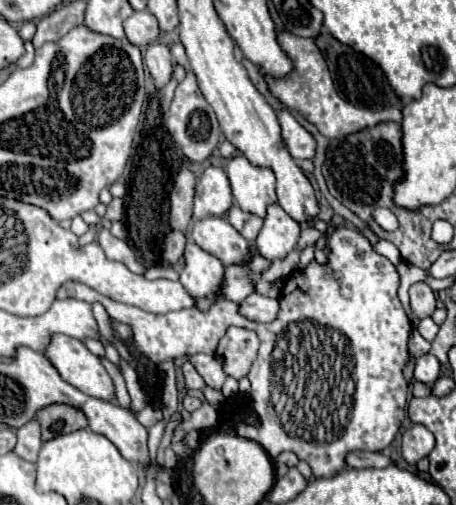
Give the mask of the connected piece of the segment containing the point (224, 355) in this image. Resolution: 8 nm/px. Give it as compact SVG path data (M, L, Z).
M228 328L218 344L218 360L224 372L236 380L250 372L250 366L258 352L258 338L252 330Z

